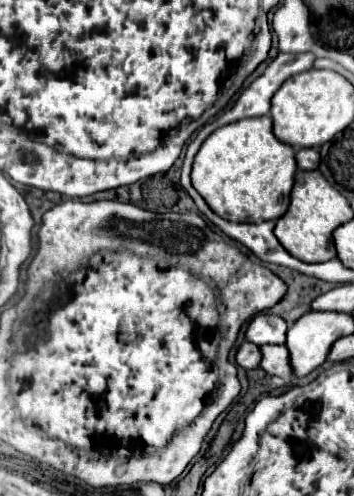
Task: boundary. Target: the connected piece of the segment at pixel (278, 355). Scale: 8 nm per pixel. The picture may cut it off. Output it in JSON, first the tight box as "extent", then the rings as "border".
{"extent":[261,345,293,381],"border":[[[263,345],[261,353],[263,353],[261,369],[265,369],[269,375],[277,375],[285,381],[289,381],[293,377],[289,351],[285,345]]]}

